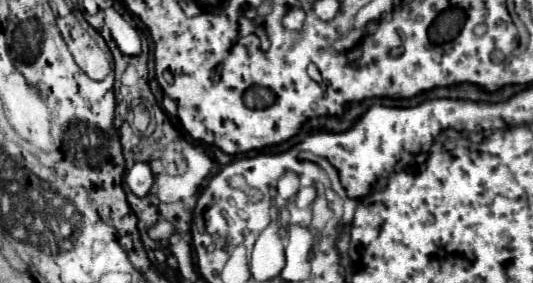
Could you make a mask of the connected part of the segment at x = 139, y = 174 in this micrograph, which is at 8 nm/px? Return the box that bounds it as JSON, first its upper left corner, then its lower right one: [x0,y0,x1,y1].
[126,162,154,198]

